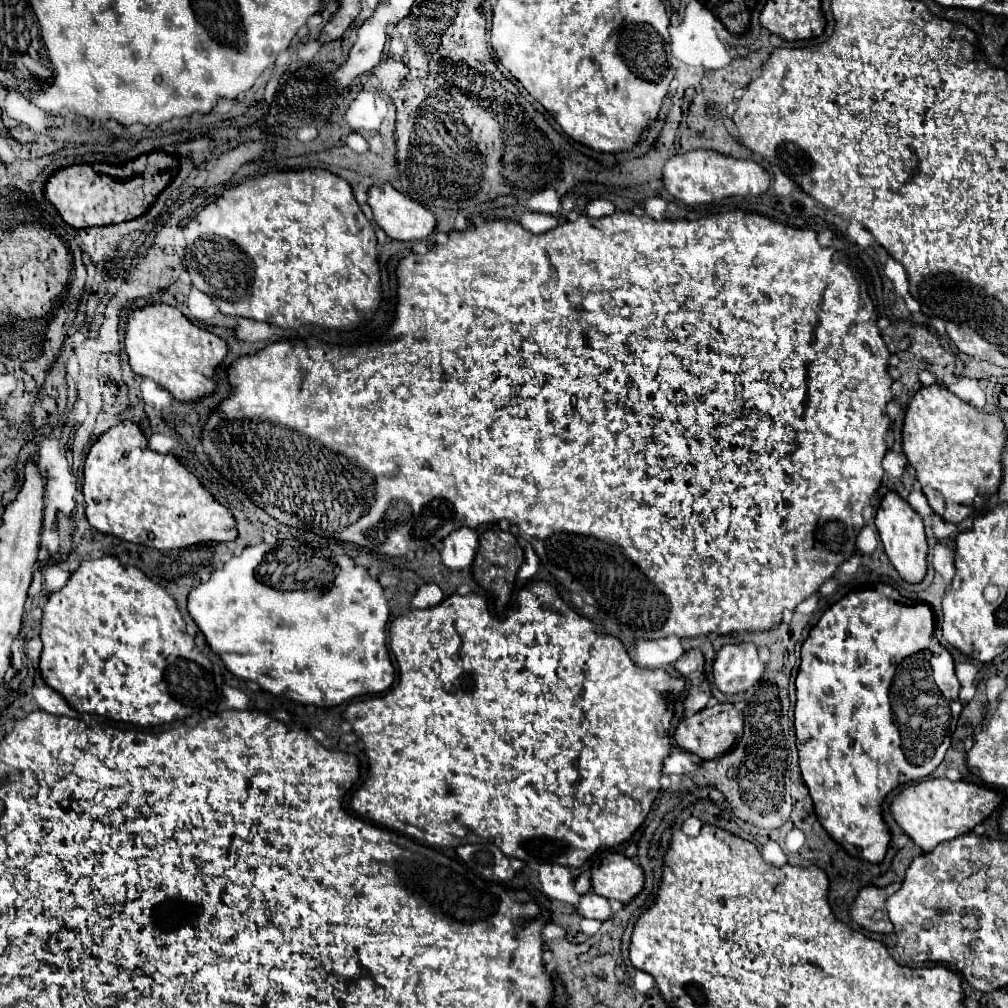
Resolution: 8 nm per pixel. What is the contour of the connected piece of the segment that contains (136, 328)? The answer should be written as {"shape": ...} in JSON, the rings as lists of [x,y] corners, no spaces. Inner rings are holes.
{"shape":[[[155,303],[129,313],[125,351],[129,355],[129,365],[137,375],[153,379],[177,401],[197,403],[201,397],[215,393],[217,383],[213,377],[215,369],[227,357],[227,343],[221,337],[193,325],[179,309]]]}

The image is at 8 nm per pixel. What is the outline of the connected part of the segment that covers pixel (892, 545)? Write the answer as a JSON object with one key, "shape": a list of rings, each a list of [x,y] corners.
{"shape":[[[889,491],[875,517],[875,525],[879,529],[879,537],[883,541],[885,553],[891,565],[897,569],[899,577],[907,583],[921,583],[927,573],[927,541],[925,541],[925,527],[921,517],[895,493]]]}

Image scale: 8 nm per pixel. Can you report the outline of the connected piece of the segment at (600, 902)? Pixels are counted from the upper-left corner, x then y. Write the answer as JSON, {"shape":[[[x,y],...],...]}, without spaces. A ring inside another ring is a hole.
{"shape":[[[589,891],[587,895],[581,897],[581,901],[577,905],[577,911],[583,917],[599,919],[599,921],[607,921],[613,915],[613,909],[609,905],[609,899],[607,897],[601,897],[601,895],[593,893],[593,891]]]}

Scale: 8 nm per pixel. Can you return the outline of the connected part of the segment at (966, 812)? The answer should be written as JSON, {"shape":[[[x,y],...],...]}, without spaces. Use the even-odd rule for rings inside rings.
{"shape":[[[927,779],[905,787],[891,803],[891,813],[899,827],[925,851],[933,851],[939,843],[965,835],[975,825],[985,821],[1005,799],[1003,791],[993,791],[985,785],[969,781]]]}

